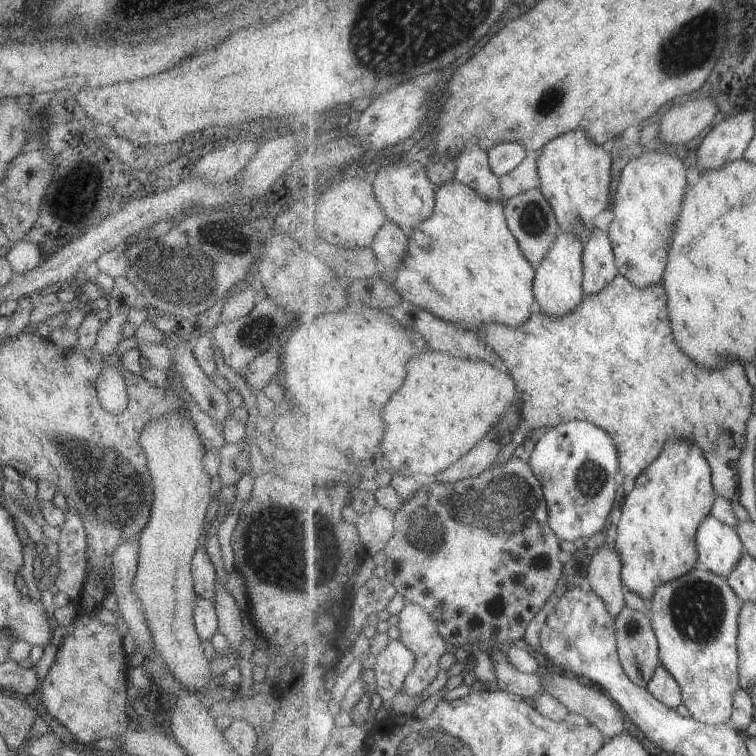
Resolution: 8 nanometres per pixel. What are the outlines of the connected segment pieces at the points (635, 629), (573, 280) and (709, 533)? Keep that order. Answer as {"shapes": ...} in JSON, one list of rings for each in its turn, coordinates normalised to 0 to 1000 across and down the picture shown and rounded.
{"shapes":[[[[828,800],[815,817],[815,843],[827,889],[843,907],[854,910],[874,878],[862,821]]],[[[745,308],[737,313],[725,339],[709,356],[709,370],[706,373],[706,390],[709,392],[710,406],[725,419],[737,422],[750,418],[767,407],[772,398],[772,331],[774,320],[758,308]]],[[[942,680],[926,696],[921,713],[926,747],[960,765],[979,746],[987,729],[976,701]]]]}

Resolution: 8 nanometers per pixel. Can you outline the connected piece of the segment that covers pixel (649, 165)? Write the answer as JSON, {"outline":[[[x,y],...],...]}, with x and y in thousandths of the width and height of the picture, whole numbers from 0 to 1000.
{"outline":[[[864,196],[831,214],[820,228],[819,243],[811,255],[812,288],[804,307],[815,348],[820,362],[847,382],[877,374],[896,288],[911,249],[903,212],[874,198]]]}

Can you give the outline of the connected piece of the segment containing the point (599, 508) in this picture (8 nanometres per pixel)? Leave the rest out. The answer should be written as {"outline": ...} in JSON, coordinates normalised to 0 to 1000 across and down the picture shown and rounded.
{"outline":[[[767,556],[726,566],[710,583],[700,614],[720,643],[726,693],[743,714],[780,713],[803,698],[820,642],[813,586],[799,566]]]}

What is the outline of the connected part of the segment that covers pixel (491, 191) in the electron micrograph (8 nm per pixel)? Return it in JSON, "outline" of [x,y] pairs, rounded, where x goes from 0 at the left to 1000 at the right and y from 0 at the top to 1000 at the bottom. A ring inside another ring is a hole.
{"outline":[[[626,189],[615,193],[612,202],[603,212],[603,235],[602,238],[618,246],[626,247],[638,261],[646,262],[648,266],[663,266],[669,269],[664,259],[663,237],[660,231],[652,228],[646,208],[646,200],[639,194]]]}

